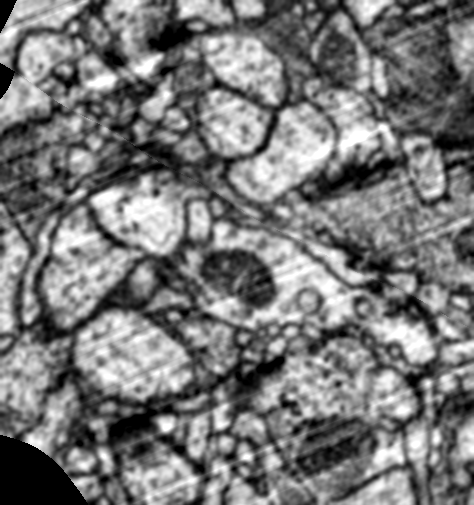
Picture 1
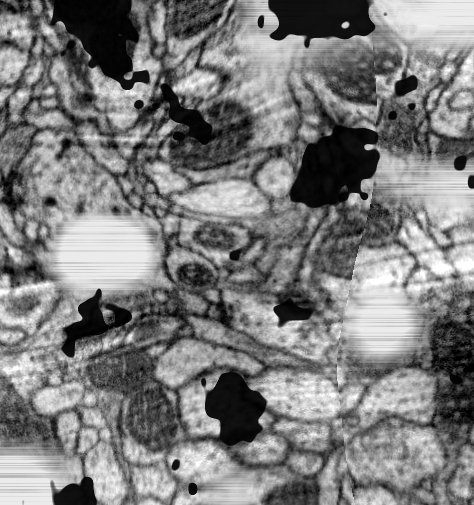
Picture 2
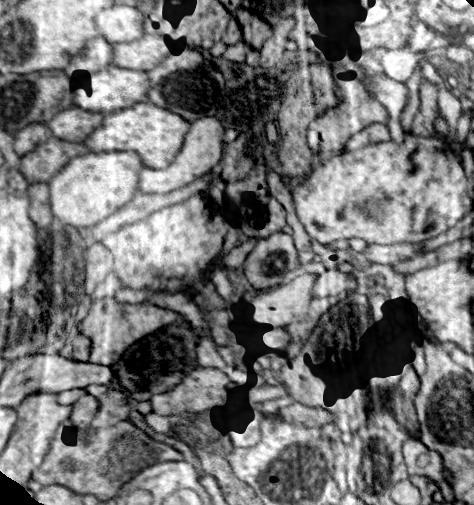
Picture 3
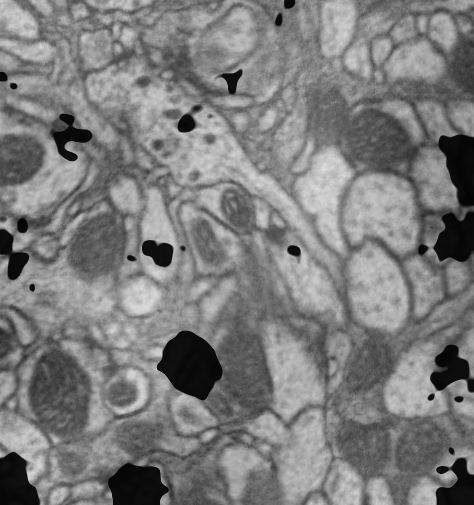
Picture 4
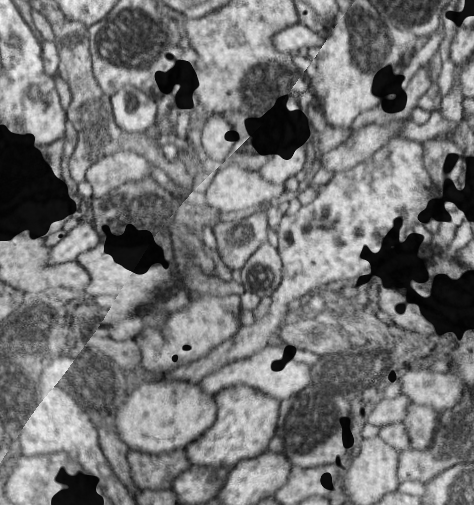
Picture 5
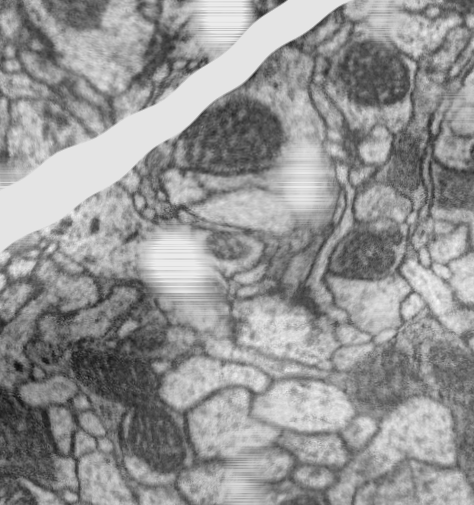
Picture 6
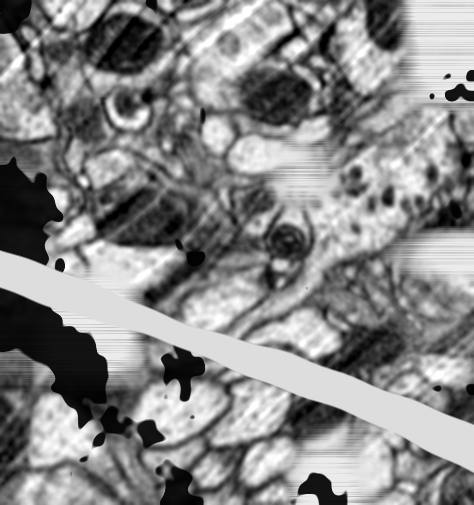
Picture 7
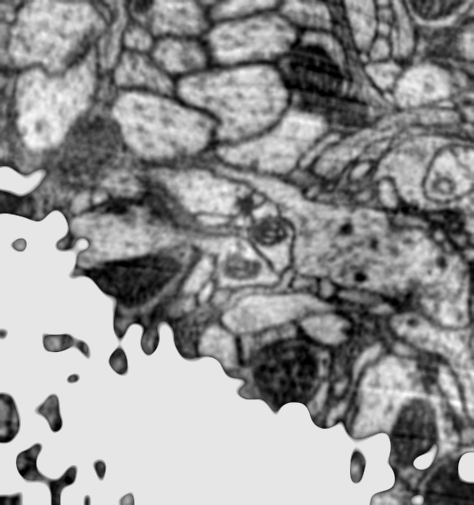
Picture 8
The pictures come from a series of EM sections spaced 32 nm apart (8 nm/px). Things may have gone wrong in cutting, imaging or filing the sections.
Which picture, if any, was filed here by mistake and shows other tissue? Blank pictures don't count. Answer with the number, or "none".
1

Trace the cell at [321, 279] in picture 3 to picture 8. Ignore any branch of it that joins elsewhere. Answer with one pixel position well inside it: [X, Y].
[334, 330]

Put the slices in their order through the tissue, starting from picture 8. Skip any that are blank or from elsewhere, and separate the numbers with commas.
8, 4, 7, 5, 2, 6, 3

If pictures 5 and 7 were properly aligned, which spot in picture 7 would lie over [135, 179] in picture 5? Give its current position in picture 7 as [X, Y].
[132, 174]

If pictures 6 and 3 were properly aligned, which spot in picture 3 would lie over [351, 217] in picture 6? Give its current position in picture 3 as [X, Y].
[210, 363]

